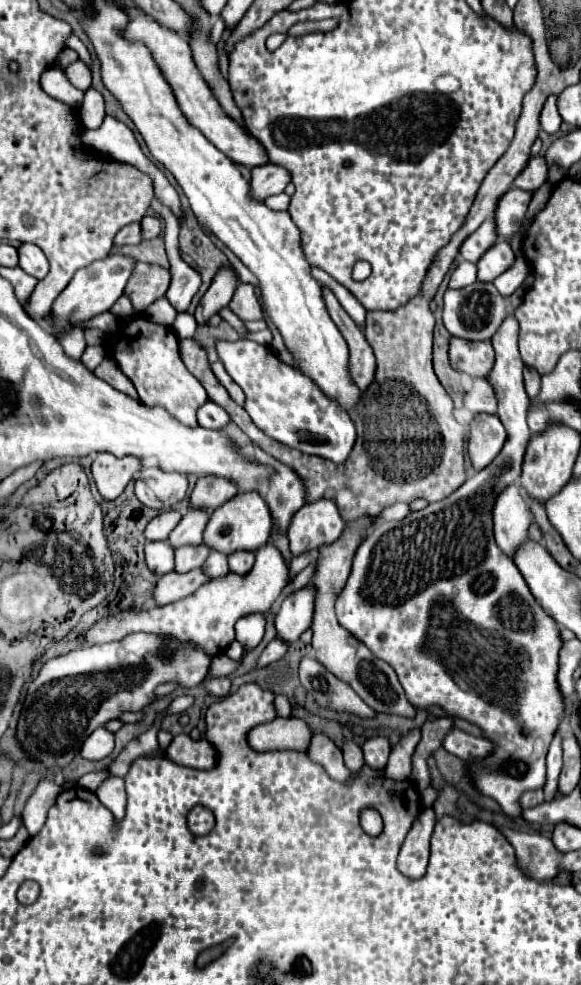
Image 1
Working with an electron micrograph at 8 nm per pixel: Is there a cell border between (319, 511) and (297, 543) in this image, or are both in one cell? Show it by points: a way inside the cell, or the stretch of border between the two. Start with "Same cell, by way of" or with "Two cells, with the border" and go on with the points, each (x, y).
Same cell, by way of (311, 509), (305, 521)

